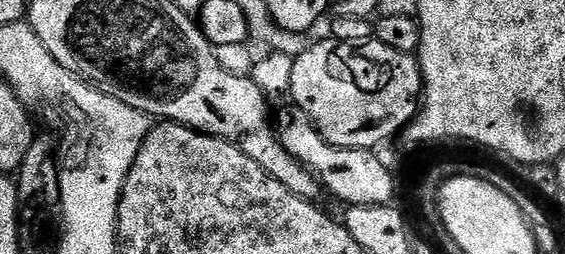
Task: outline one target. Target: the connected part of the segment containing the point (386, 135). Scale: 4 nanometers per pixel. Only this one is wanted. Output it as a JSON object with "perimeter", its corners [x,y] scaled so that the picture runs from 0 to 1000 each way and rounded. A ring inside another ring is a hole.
{"perimeter":[[[588,150],[577,157],[563,154],[550,181],[550,197],[538,201],[536,213],[522,232],[520,276],[515,287],[515,331],[510,358],[513,382],[526,406],[524,421],[540,445],[540,461],[561,500],[561,524],[568,547],[577,551],[586,575],[600,575],[602,583],[644,583],[648,591],[665,587],[665,567],[674,567],[680,551],[688,551],[696,531],[715,524],[717,504],[724,492],[724,476],[738,453],[742,413],[749,390],[749,319],[745,311],[745,256],[738,244],[736,217],[722,220],[706,197],[692,197],[692,181],[678,181],[678,165],[671,165],[665,150],[653,157],[641,189],[623,173],[609,173]]]}

